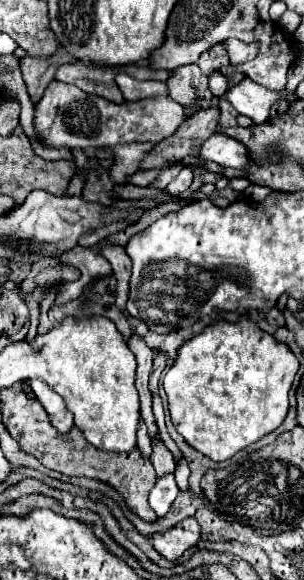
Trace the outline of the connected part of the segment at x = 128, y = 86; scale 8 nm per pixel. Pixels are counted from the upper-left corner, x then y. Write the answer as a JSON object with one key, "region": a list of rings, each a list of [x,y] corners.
{"region":[[[117,74],[117,86],[123,92],[125,100],[145,100],[145,98],[155,98],[155,96],[167,96],[167,86],[165,82],[139,82],[127,74]]]}

